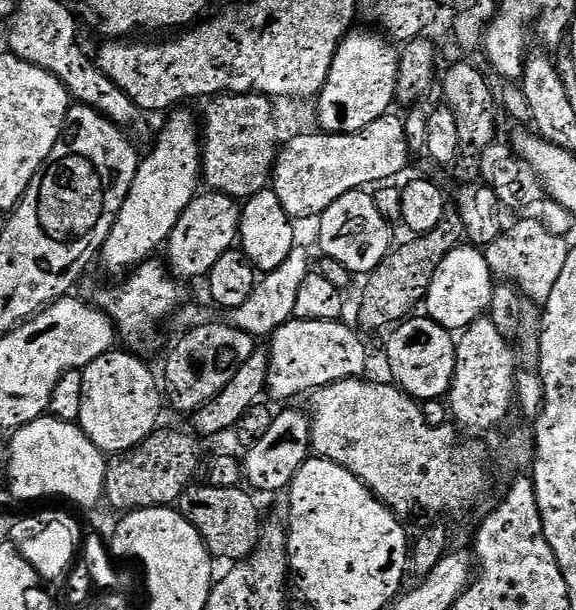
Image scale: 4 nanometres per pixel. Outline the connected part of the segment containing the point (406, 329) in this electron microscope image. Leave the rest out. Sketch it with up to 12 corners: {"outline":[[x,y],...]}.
{"outline":[[427,315],[388,337],[391,380],[417,402],[454,379],[456,341]]}

